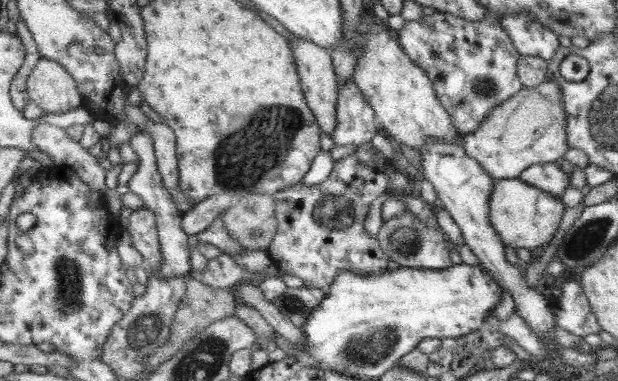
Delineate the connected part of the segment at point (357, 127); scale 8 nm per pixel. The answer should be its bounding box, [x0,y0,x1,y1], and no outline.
[332,80,378,147]

